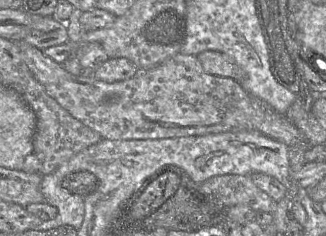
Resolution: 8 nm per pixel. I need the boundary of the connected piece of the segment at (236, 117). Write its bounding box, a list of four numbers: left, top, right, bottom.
[17,41,308,150]

